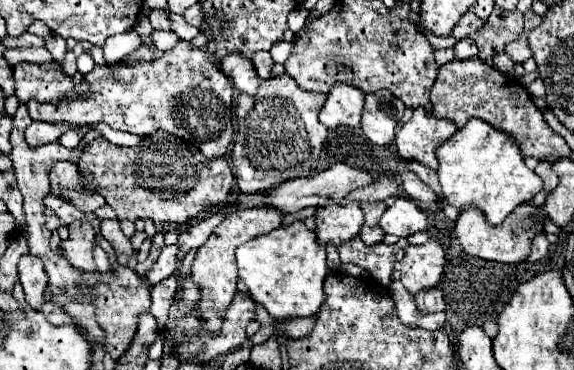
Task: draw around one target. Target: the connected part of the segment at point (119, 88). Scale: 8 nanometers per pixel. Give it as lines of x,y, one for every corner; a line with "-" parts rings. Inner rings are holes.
179,41
173,49
165,51
161,59
151,63
123,61
95,67
85,75
85,81
89,83
87,97
61,97
49,103
37,103
33,99
27,105
31,119
73,127
105,121
117,131
135,135
151,135
157,129
163,129
197,145
209,159
213,155
225,157
233,143
233,85
221,71
217,71
217,65
211,63
207,51
191,49
185,41

